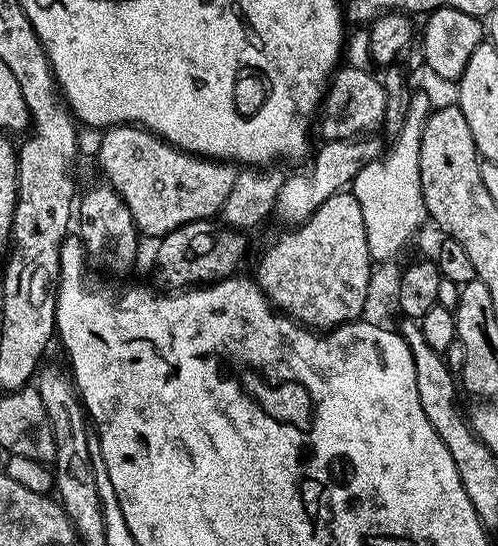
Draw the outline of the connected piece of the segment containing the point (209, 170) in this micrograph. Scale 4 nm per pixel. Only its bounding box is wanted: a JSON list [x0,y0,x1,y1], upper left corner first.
[97,124,238,240]

